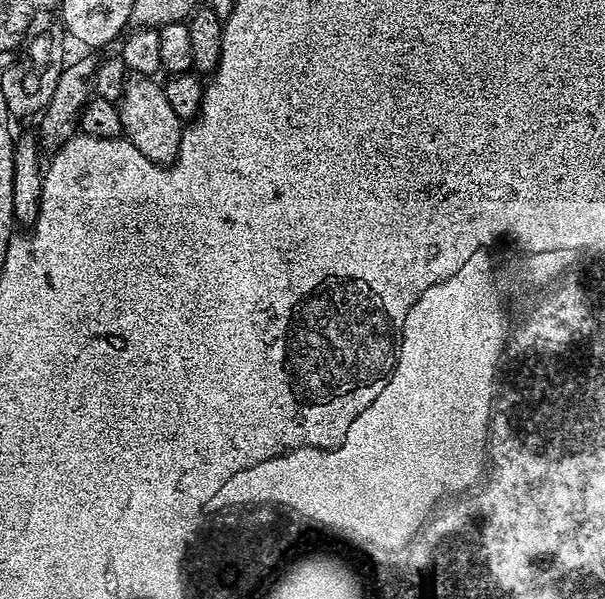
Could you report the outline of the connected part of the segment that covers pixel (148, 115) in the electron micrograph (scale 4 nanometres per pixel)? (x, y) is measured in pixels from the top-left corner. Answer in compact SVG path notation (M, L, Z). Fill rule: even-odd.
M129 74L118 102L123 136L142 155L158 164L173 164L178 157L184 123L168 102L165 88L153 76Z

